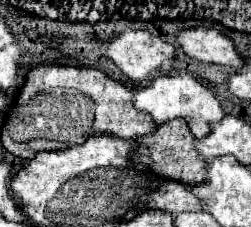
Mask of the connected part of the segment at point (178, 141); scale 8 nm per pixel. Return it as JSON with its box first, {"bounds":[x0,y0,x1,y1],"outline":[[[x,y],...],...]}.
{"bounds":[129,118,207,186],"outline":[[[175,118],[175,120],[169,120],[161,126],[157,126],[157,130],[149,136],[137,136],[135,144],[137,144],[137,150],[133,152],[133,156],[129,156],[131,162],[147,166],[155,176],[159,176],[163,180],[177,180],[185,186],[195,186],[205,178],[207,162],[197,154],[195,138],[187,126],[187,122],[181,118]]]}

